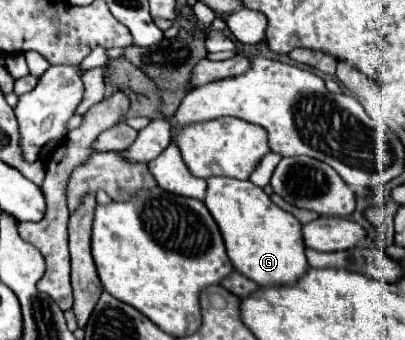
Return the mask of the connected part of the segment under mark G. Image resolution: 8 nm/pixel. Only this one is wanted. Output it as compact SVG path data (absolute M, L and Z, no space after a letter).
M208 178L204 204L214 216L234 270L254 280L258 286L294 284L310 266L306 262L300 222L272 204L268 194L250 180Z

